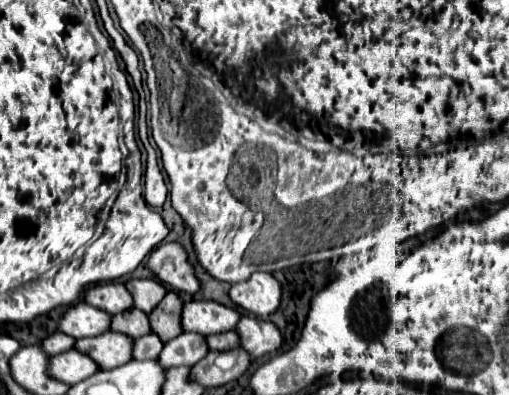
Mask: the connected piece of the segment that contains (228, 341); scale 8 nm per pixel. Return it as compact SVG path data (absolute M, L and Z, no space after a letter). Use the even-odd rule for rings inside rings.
M234 330L230 332L222 332L222 334L212 334L206 338L208 350L216 350L216 352L226 352L226 350L234 350L238 348L238 336Z

